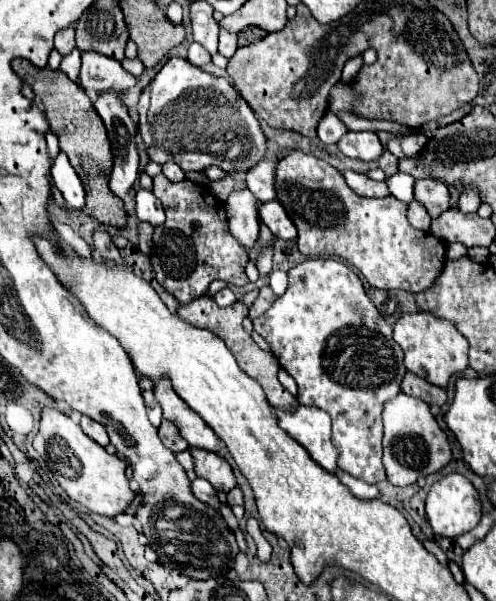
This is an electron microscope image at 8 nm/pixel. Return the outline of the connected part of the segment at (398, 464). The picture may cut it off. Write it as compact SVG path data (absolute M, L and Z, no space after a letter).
M398 394L390 402L386 402L384 412L384 468L388 474L388 482L394 486L410 486L420 476L428 476L440 472L452 458L452 450L448 446L446 434L438 426L426 402Z

